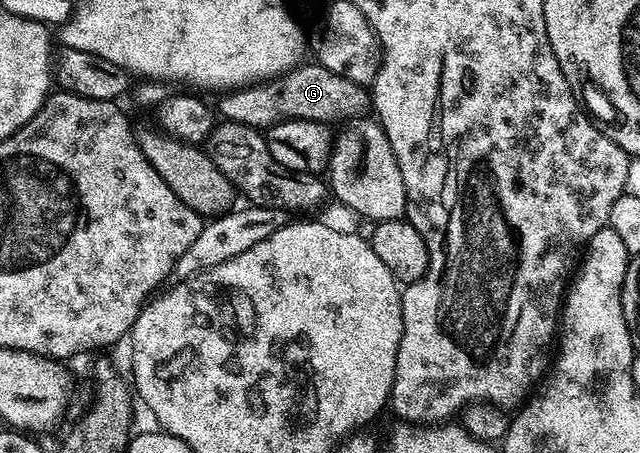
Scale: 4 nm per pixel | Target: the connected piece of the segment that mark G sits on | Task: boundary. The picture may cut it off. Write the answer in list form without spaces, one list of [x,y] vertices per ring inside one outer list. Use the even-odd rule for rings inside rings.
[[[317,62],[303,63],[281,79],[275,78],[225,93],[219,100],[222,101],[219,102],[217,111],[220,116],[222,111],[223,121],[259,130],[276,127],[284,120],[296,119],[334,126],[337,120],[358,120],[372,108],[371,93],[363,85],[348,78],[340,78],[340,74],[332,74],[332,70]]]

